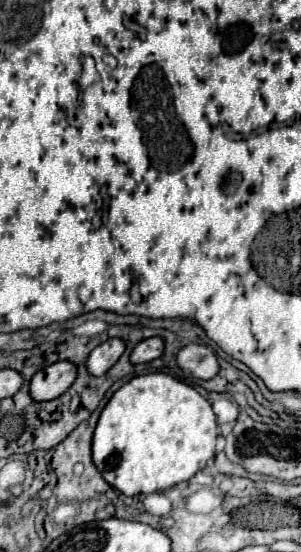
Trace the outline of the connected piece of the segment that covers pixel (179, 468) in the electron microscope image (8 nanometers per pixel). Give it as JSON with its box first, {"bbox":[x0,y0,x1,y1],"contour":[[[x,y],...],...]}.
{"bbox":[92,374,218,496],"contour":[[[144,374],[124,384],[102,410],[94,430],[92,458],[104,480],[124,496],[152,494],[190,480],[198,470],[202,470],[214,456],[216,438],[218,424],[208,400],[204,400],[192,386],[168,374]]]}

